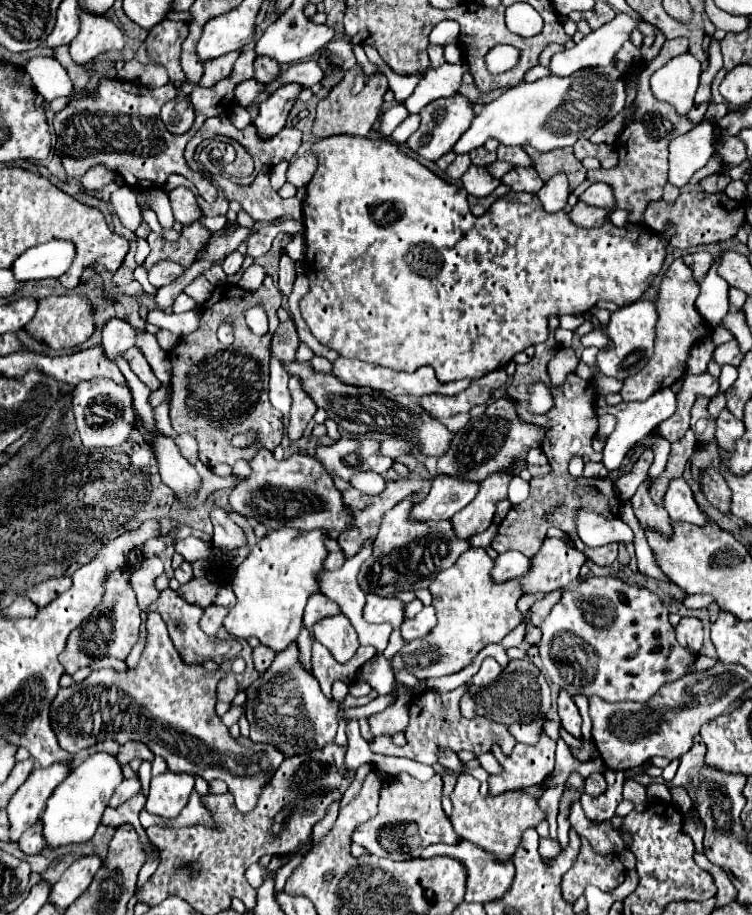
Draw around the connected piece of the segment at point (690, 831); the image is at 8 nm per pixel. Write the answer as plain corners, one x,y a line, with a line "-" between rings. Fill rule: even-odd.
685,817
683,829
685,829
687,835
691,835
691,839
695,843
695,849
697,851
703,851
703,823
695,823
689,817

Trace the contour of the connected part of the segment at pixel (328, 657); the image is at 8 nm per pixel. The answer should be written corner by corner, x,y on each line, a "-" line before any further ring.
315,641
313,645
313,675
317,677
323,693
327,697
331,697
331,685
341,679
345,683
351,683
357,677
359,667
369,661
375,655
375,647
359,647
359,651
355,653
355,657
347,663
337,663
333,659
333,655
329,653
329,649
325,649
319,641

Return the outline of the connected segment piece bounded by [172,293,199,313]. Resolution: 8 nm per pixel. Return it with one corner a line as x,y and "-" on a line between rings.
181,293
176,298
172,310
174,313
183,313
183,311
189,311
189,309
195,309
195,307
199,307
199,305
195,305
195,301
191,301
191,297
187,297
185,293

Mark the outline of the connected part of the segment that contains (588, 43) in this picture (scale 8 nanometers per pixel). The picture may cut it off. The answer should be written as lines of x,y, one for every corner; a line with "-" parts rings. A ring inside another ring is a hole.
617,13
613,21
605,23
597,31
591,31
589,35
585,35
583,41
579,41
573,49
565,49
565,51
553,55
551,57
551,63
549,63
551,73
553,75
559,75
559,77
569,77
571,73
575,73
579,69
587,69
587,67
607,67
607,65
611,65
615,61
617,51
623,47
625,41
629,41
631,31
637,29
641,21
643,21
641,17
633,17
633,15
627,15
627,13

